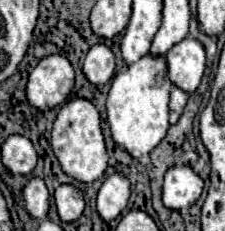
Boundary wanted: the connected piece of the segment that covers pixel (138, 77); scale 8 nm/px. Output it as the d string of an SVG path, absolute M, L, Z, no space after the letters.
M145 55L137 63L129 65L125 71L119 71L111 83L107 95L107 121L111 127L113 141L123 147L131 157L139 159L141 155L151 153L165 137L169 129L169 89L171 81L167 77L165 57Z

